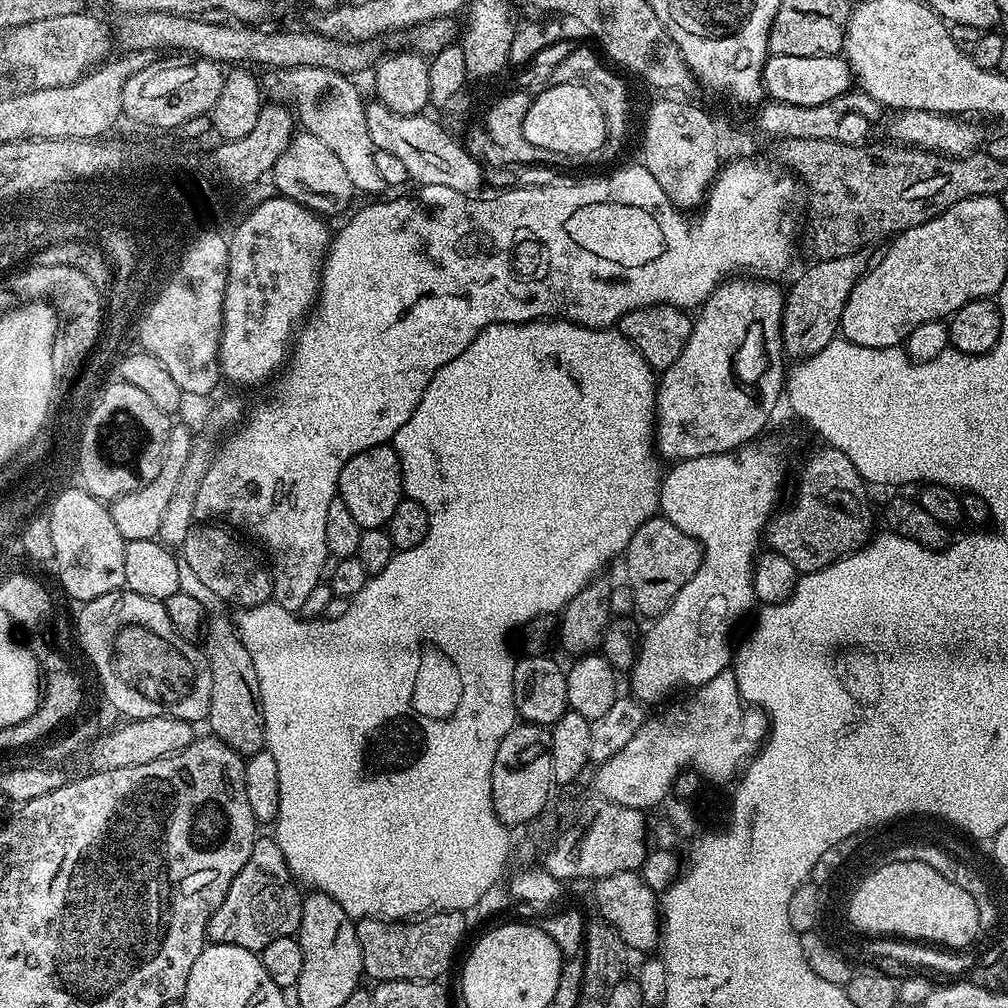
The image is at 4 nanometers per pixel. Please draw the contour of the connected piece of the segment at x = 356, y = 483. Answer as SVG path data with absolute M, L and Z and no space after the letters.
M391 443L379 444L370 450L362 450L342 466L338 498L346 502L346 510L350 510L354 522L358 522L361 530L366 528L384 528L390 514L402 498L400 483L400 463L398 454Z

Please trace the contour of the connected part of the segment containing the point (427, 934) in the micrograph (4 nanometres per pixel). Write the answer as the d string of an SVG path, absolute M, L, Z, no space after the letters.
M434 912L425 915L423 918L413 919L411 922L393 922L391 920L378 920L375 918L365 918L356 925L356 933L358 934L358 942L362 946L362 958L364 959L364 976L370 978L373 976L373 981L379 982L382 980L431 980L433 982L441 979L440 975L447 970L452 964L452 955L456 952L456 947L464 940L464 931L467 930L468 924L464 921L466 918L464 912Z

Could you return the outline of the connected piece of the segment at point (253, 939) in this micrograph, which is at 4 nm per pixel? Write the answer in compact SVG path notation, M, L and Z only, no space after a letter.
M261 835L254 842L254 850L250 850L250 858L246 858L246 866L242 866L234 882L230 882L230 890L226 890L226 898L222 898L222 906L214 910L208 923L207 943L242 946L258 954L263 948L270 946L274 938L286 938L299 933L302 918L302 892L299 890L301 891L297 881L290 878L288 863L275 839L271 835Z

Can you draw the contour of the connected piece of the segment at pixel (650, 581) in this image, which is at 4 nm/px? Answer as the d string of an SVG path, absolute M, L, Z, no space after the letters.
M662 514L642 522L642 526L634 530L634 538L630 538L628 551L622 557L622 563L628 567L626 583L633 588L635 611L647 618L661 616L670 602L674 602L678 590L698 574L703 557L700 541L690 538L690 534L682 534L682 530Z

